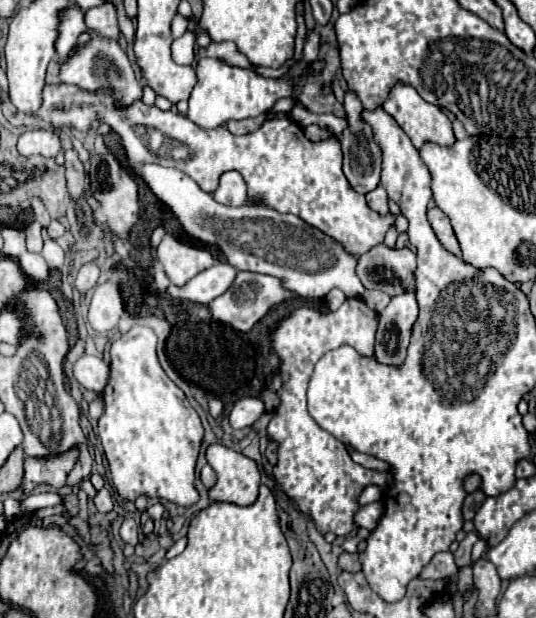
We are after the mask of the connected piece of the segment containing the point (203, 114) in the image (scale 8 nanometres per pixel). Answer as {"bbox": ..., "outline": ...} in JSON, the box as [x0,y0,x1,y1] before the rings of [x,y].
{"bbox":[187,59,293,129],"outline":[[[199,59],[197,63],[197,85],[191,91],[189,97],[189,111],[187,117],[203,127],[203,129],[215,129],[219,125],[225,125],[231,119],[247,119],[255,117],[259,113],[267,113],[273,103],[281,97],[289,97],[293,89],[291,81],[285,79],[265,79],[259,77],[253,69],[237,69],[229,67],[217,59]]]}

